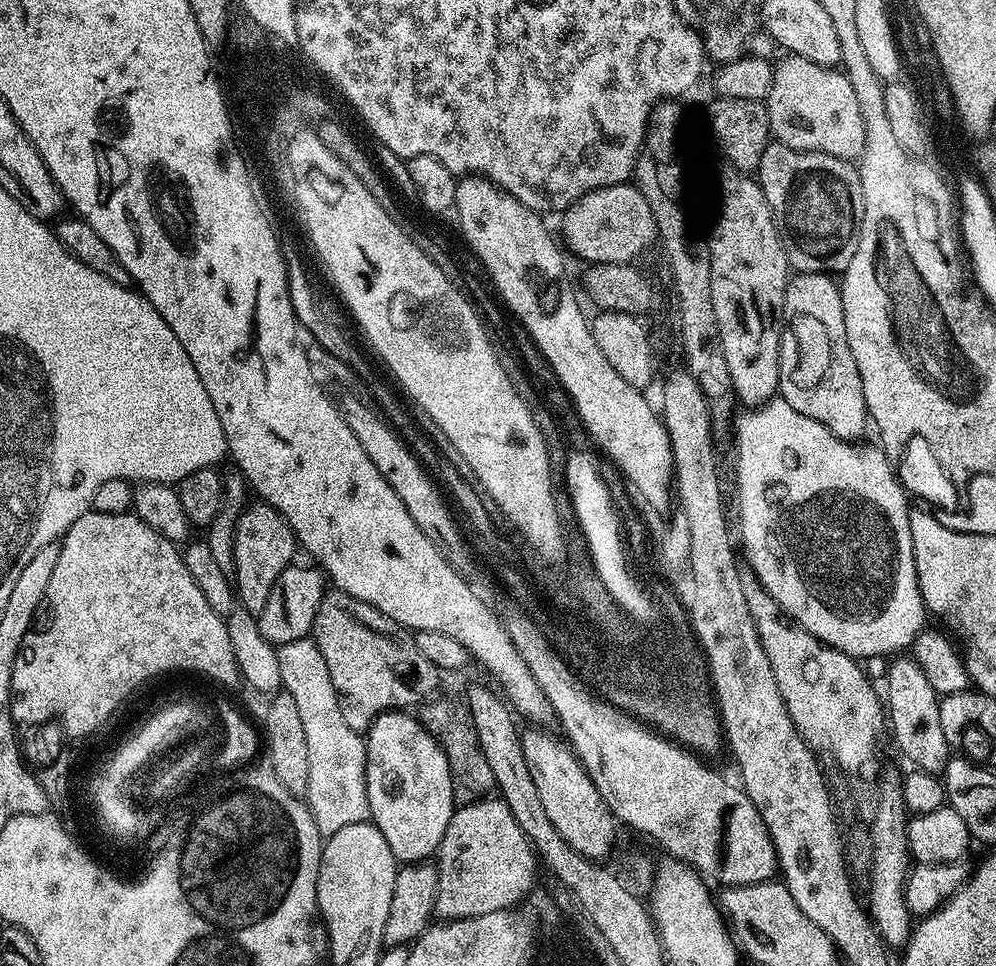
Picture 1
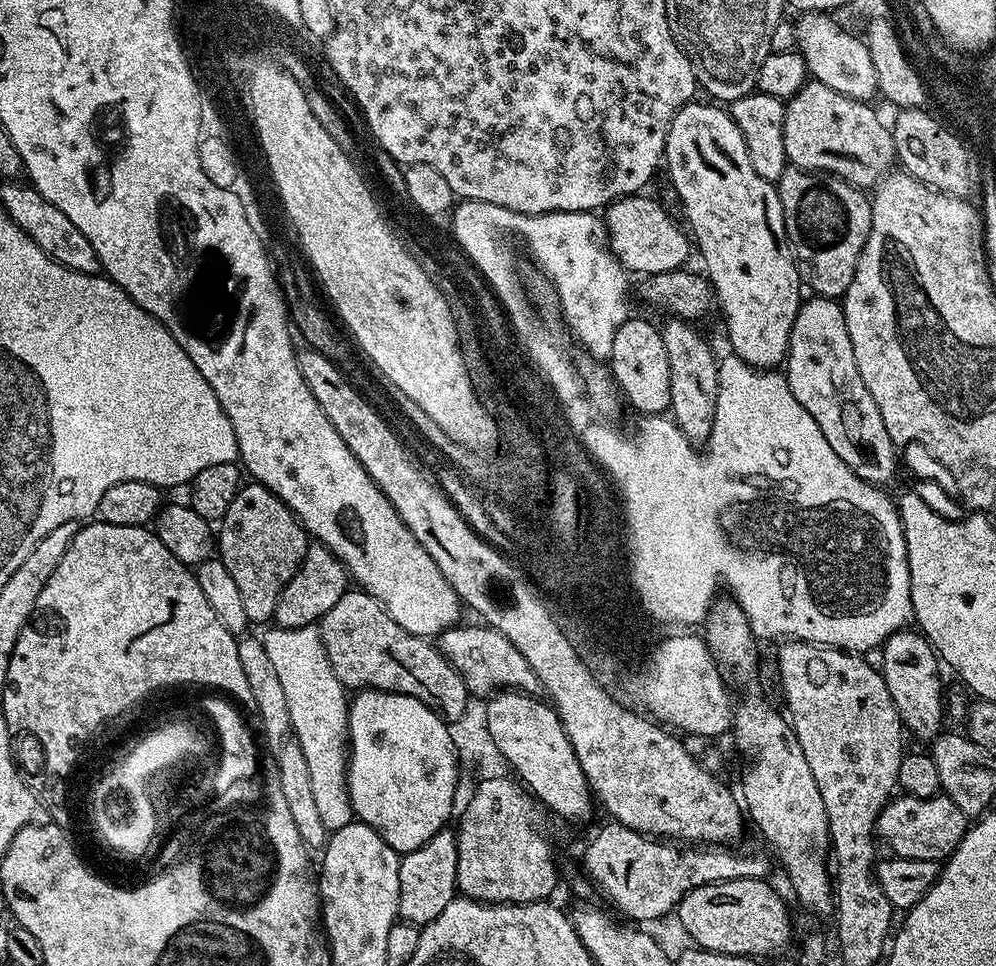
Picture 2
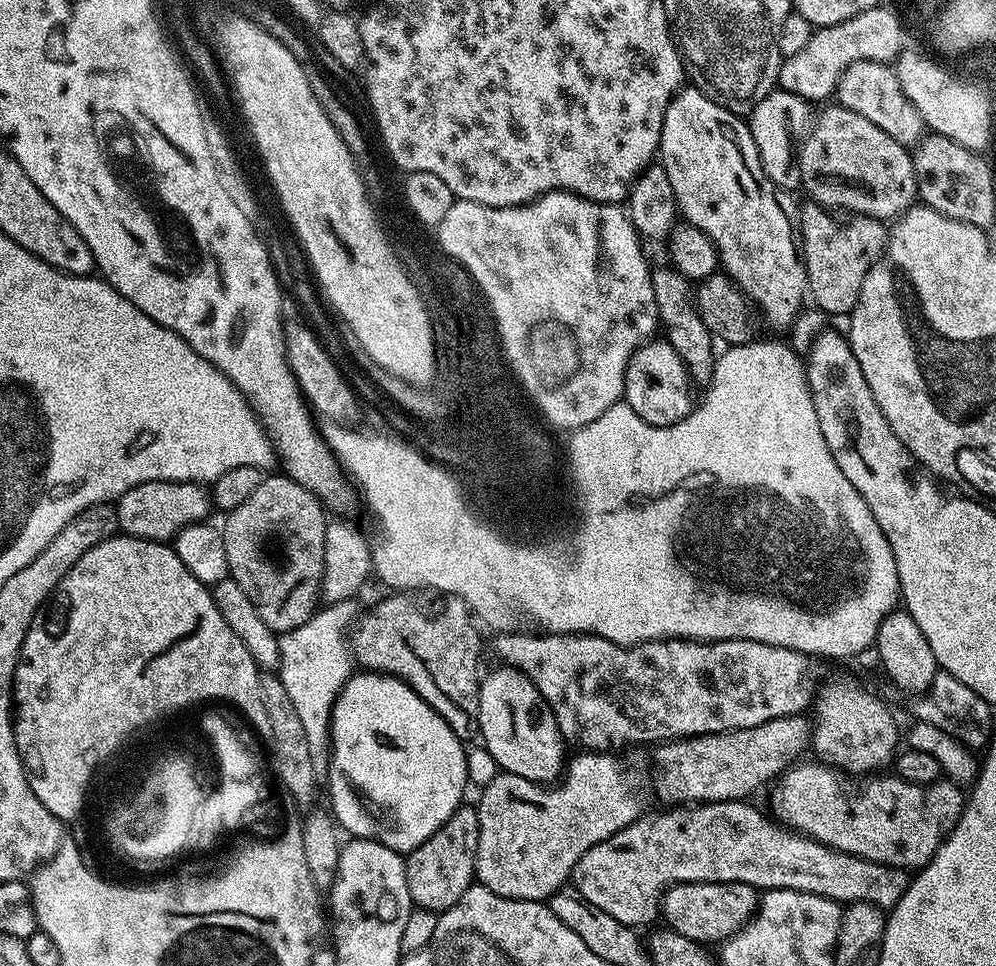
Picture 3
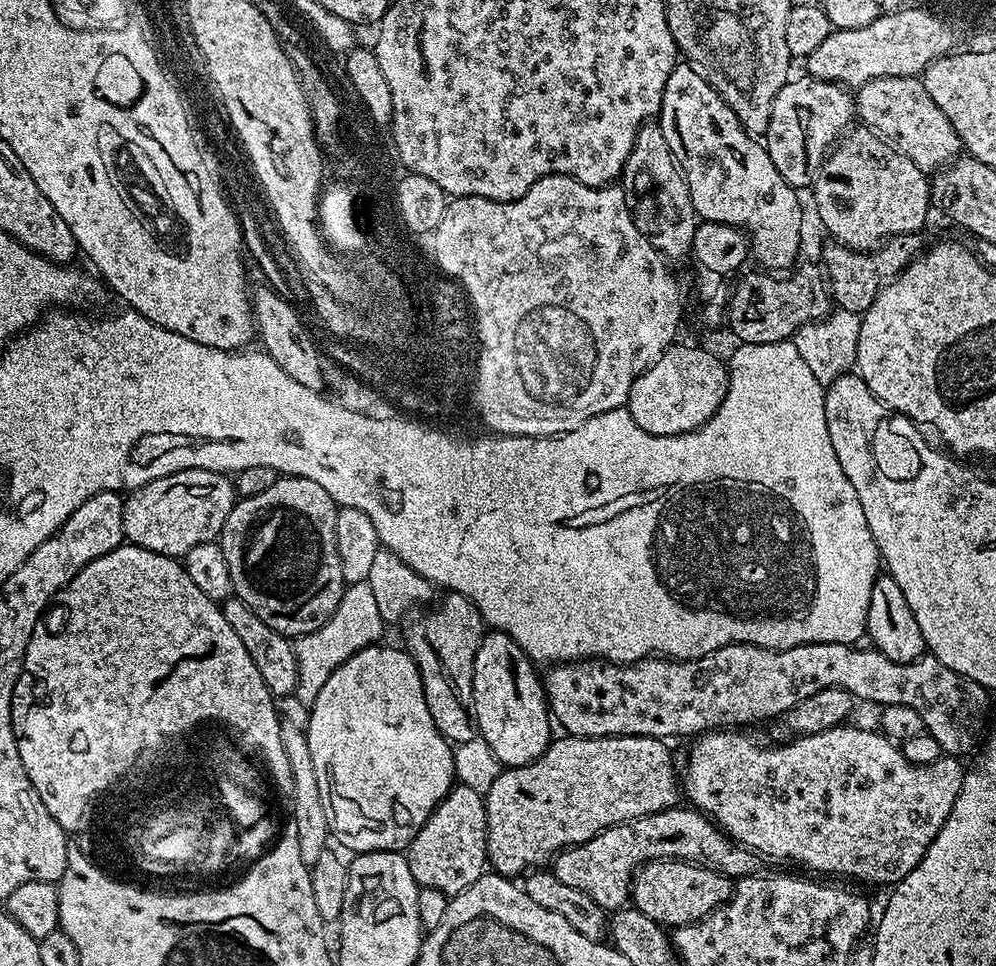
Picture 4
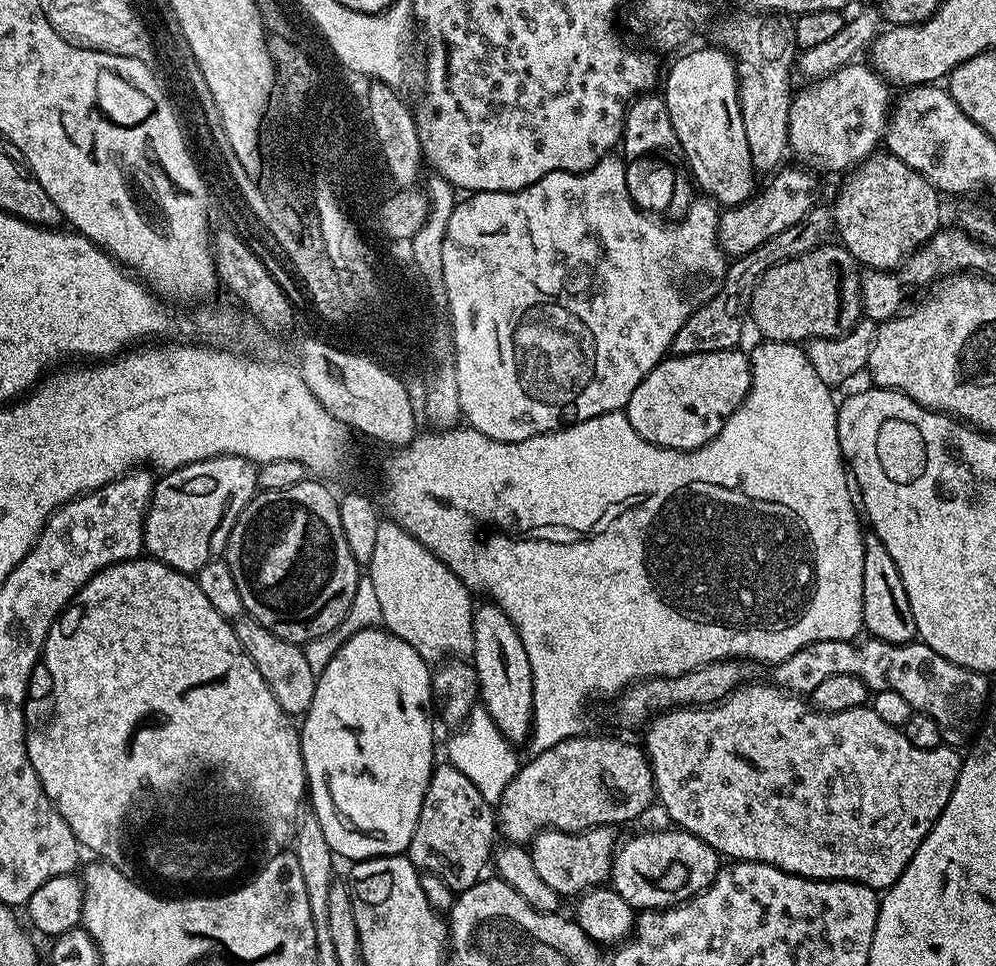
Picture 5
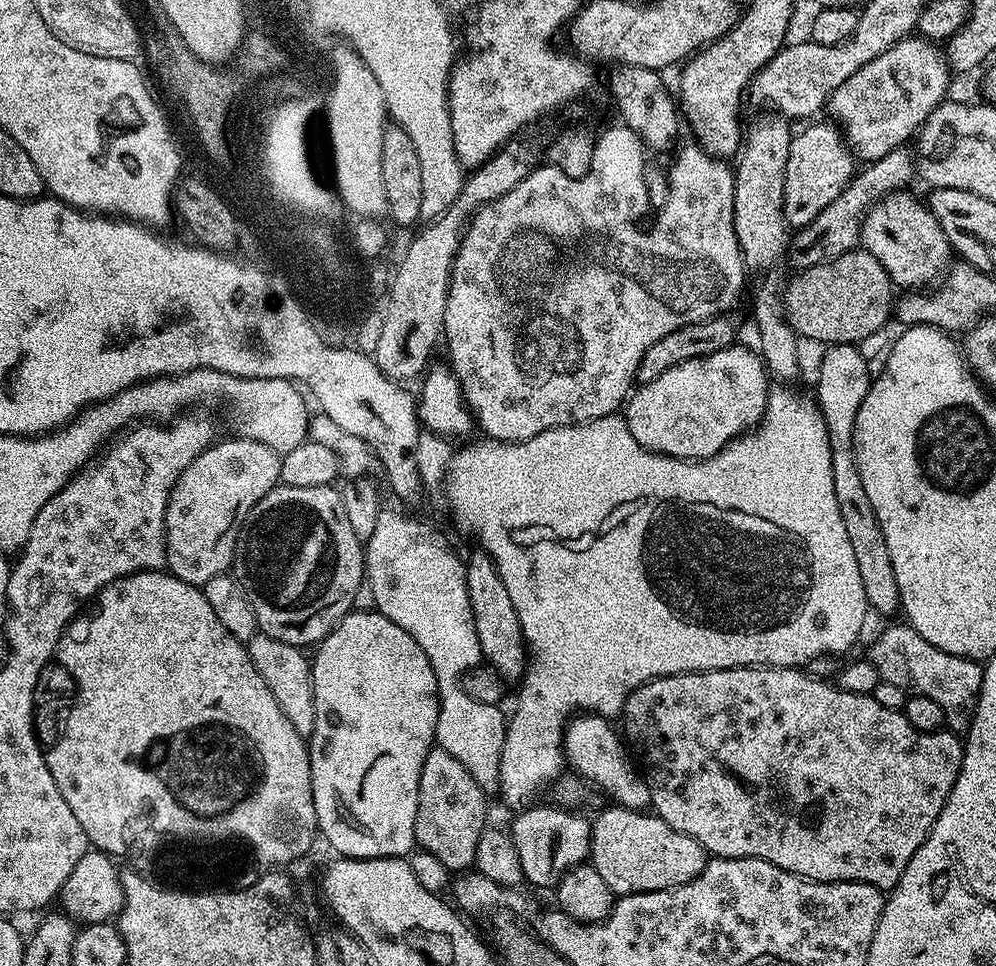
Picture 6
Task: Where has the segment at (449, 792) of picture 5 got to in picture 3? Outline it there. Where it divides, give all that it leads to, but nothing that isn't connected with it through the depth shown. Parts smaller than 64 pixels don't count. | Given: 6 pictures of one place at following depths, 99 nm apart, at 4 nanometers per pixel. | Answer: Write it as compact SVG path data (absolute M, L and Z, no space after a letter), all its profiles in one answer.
M461 806L433 836L422 842L422 846L407 853L404 873L413 905L437 914L454 906L474 882L477 846L478 814L475 807Z

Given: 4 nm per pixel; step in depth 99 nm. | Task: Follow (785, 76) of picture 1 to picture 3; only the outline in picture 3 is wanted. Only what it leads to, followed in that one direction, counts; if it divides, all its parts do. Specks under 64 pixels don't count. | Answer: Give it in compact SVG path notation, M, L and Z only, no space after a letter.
M833 106L828 108L824 113L817 115L812 122L812 128L808 131L808 136L799 145L798 148L798 167L800 170L800 183L803 191L808 191L813 201L822 205L829 210L837 210L841 208L842 211L848 212L852 216L869 216L875 220L882 220L885 222L895 221L896 217L907 212L909 208L917 203L917 186L915 178L915 164L912 161L913 153L909 151L905 145L894 142L894 138L890 138L890 134L886 134L886 130L878 130L878 126L874 126L874 122L869 122L868 119L862 118L862 114L854 114L854 110L849 108L841 108Z

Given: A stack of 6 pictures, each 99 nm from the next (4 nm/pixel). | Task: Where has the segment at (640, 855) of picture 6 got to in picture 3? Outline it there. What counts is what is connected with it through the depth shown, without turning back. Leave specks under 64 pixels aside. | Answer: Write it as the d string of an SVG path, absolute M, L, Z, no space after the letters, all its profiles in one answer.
M686 882L675 884L664 894L662 920L678 934L707 945L708 940L723 942L752 919L758 903L757 889L742 882Z

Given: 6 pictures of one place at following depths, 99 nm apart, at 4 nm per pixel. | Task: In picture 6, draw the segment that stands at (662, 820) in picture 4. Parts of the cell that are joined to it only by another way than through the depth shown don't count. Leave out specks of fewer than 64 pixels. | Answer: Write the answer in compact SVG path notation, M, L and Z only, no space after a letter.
M525 807L512 820L510 835L514 850L518 850L518 862L522 862L524 879L530 885L555 889L556 884L568 873L568 869L585 863L592 850L592 820L575 816L575 811L556 808Z

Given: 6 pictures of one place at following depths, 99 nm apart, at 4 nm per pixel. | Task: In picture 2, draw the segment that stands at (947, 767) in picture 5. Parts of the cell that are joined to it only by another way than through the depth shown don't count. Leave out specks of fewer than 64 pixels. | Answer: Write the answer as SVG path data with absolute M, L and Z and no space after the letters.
M943 794L934 798L914 798L913 796L897 795L889 800L888 805L876 823L876 830L881 841L888 843L893 857L922 858L923 860L948 859L968 833L970 817L962 814L958 806Z

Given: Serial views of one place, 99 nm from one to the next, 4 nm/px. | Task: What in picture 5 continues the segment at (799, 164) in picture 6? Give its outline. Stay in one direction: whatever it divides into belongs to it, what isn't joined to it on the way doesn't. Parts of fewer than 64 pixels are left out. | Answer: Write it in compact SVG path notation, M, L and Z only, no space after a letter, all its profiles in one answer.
M781 167L771 177L771 179L773 178L772 185L764 193L761 191L759 194L753 195L752 199L745 200L742 204L725 207L720 212L716 237L725 257L735 258L750 254L750 250L758 250L758 246L762 246L762 242L782 234L782 230L790 230L790 226L794 226L808 217L808 213L817 203L816 180L811 176L813 173L807 167L788 167Z

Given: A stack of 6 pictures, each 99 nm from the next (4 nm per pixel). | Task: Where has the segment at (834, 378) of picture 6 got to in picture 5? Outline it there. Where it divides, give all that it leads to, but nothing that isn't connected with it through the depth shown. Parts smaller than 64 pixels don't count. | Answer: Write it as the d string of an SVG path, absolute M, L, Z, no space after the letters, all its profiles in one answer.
M874 534L864 537L862 554L862 614L864 627L871 639L890 642L891 644L910 644L917 639L914 614L910 611L910 598L902 586L898 566L890 558L890 550Z

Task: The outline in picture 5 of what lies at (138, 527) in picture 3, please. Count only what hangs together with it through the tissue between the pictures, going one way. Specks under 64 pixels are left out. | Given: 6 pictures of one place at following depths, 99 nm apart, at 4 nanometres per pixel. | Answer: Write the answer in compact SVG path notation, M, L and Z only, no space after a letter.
M215 456L209 460L199 460L173 472L165 472L155 481L152 489L152 501L144 519L144 546L147 555L160 560L179 572L195 574L206 562L225 555L230 530L242 514L244 507L255 497L258 491L256 476L257 465L241 456Z

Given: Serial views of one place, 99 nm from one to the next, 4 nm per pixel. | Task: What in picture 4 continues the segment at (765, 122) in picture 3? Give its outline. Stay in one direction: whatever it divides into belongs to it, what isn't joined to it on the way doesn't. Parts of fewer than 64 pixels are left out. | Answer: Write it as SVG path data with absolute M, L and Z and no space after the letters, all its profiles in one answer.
M801 74L797 80L796 77L789 79L782 90L778 90L774 106L770 106L766 147L770 162L774 162L774 170L778 170L778 174L782 174L782 178L792 188L811 189L814 184L813 174L820 171L825 156L853 120L854 96L847 87L807 74Z

